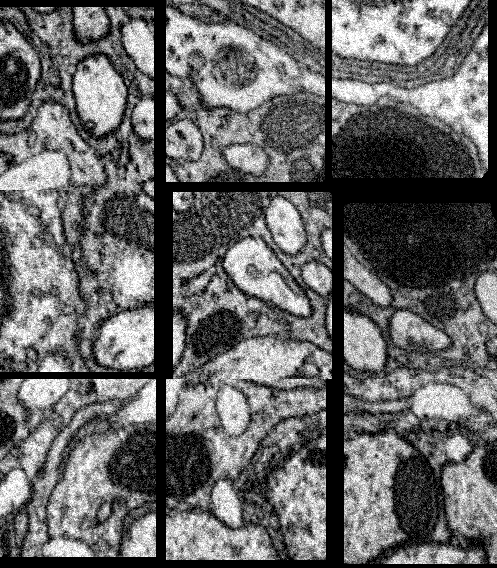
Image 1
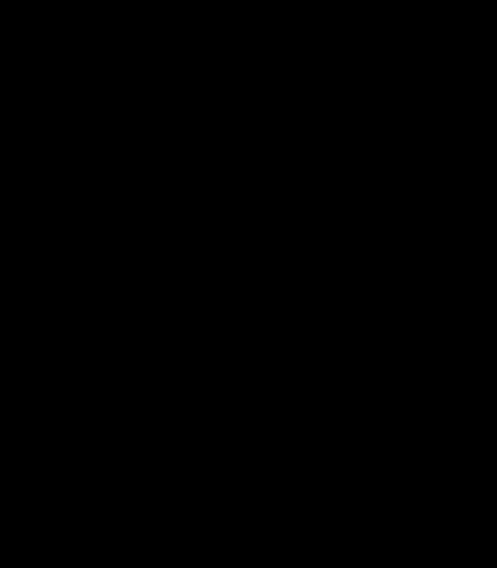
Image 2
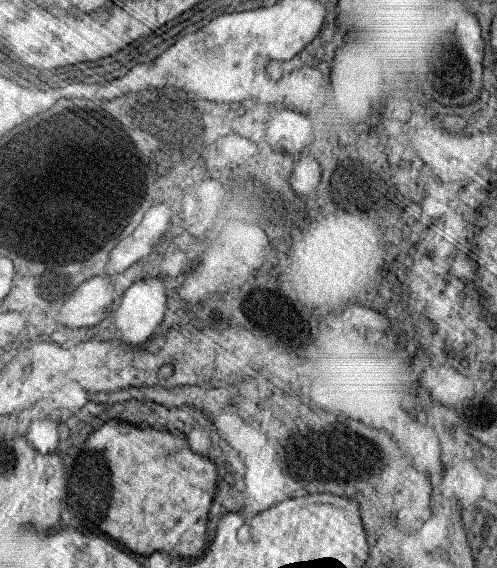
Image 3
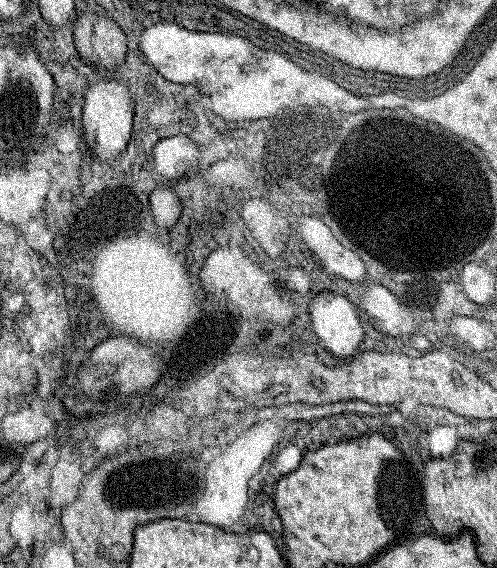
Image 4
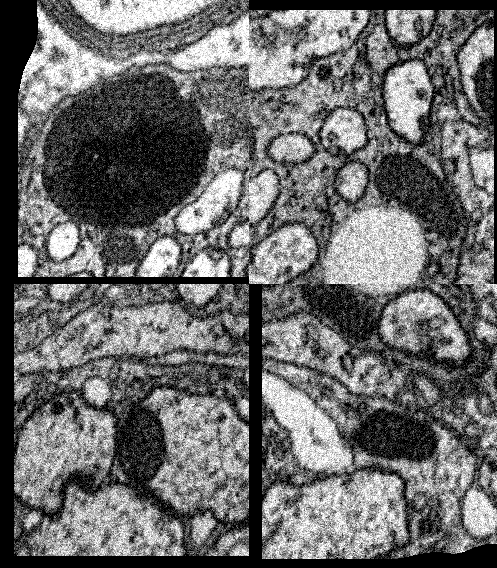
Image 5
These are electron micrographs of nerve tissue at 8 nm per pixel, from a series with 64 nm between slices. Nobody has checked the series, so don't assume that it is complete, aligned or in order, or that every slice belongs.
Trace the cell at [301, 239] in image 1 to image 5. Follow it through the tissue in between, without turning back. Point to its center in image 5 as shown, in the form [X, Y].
[249, 204]

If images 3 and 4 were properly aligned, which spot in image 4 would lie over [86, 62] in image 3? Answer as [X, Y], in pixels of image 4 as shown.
[377, 73]

